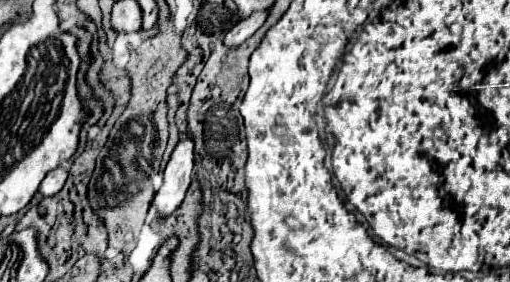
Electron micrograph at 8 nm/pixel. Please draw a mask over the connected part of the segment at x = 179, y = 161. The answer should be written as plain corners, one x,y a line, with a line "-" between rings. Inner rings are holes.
188,136
176,144
166,164
164,184
154,196
158,216
164,218
180,206
192,180
192,168
194,168
194,140

